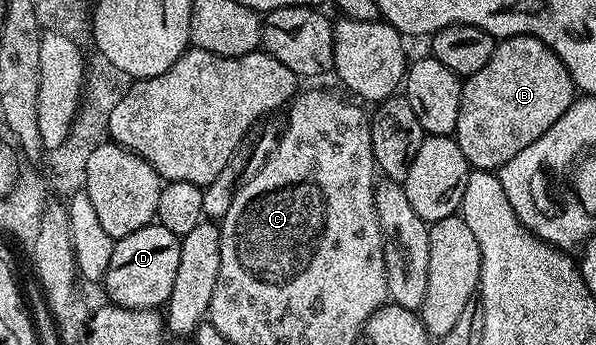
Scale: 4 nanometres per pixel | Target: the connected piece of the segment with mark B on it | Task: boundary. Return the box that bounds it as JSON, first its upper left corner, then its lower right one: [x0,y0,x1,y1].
[453,34,576,172]

